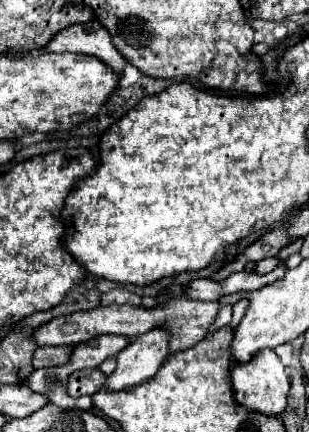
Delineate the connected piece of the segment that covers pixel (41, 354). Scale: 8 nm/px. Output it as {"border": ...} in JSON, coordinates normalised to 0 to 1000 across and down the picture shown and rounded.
{"border":[[[120,803],[113,822],[107,822],[107,850],[172,850],[172,845],[197,845],[223,831],[230,803]]]}

